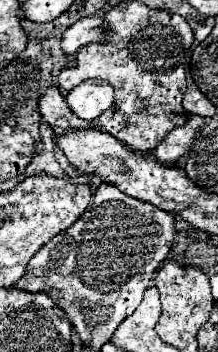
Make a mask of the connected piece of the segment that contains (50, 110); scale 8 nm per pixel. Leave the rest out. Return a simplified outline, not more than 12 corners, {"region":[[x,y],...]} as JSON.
{"region":[[59,88],[39,100],[45,122],[61,130],[95,128],[71,114]]}

